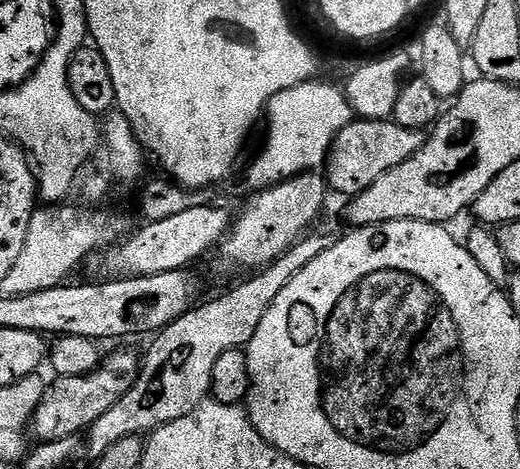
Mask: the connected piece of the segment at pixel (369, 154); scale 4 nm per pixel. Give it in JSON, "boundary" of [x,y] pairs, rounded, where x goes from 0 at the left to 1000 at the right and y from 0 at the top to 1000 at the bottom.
{"boundary":[[[696,252],[667,264],[660,281],[640,303],[633,330],[625,337],[621,377],[635,407],[650,405],[656,414],[677,418],[694,414],[737,367],[752,367],[752,358],[767,358],[798,324],[817,313],[821,294],[812,279],[775,273],[765,260],[738,252]]]}

